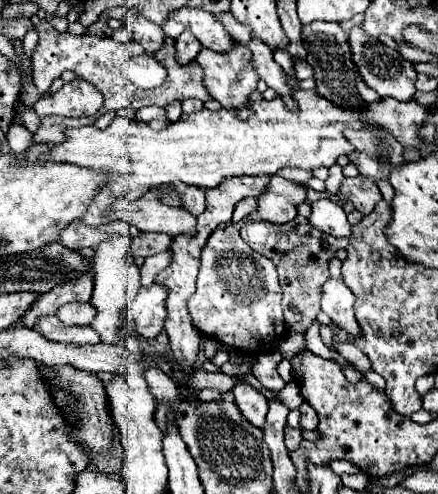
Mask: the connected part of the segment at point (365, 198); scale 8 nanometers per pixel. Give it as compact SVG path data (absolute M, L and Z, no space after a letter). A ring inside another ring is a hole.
M361 175L353 177L353 179L343 179L341 185L349 185L349 201L355 205L357 211L361 211L363 215L369 215L375 205L381 201L381 193L377 189L377 185L369 179L363 179Z

